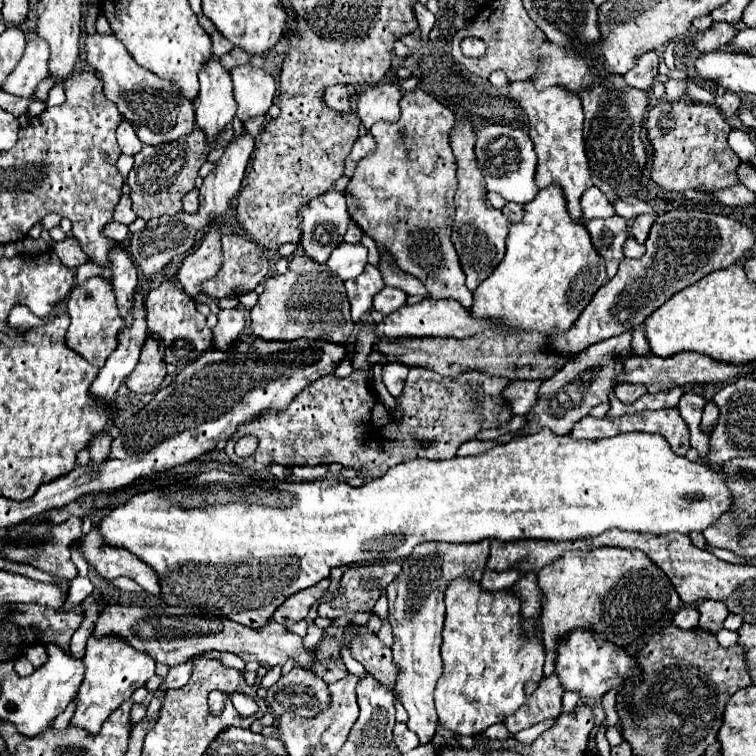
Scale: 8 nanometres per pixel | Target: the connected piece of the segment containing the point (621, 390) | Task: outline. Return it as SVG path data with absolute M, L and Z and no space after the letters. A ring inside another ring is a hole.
M619 384L615 388L615 396L623 402L623 404L633 404L635 400L639 400L643 394L647 392L647 388L643 388L643 384Z

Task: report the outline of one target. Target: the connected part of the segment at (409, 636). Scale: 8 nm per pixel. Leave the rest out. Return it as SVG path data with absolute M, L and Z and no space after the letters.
M489 540L473 544L443 544L423 542L411 556L401 560L401 574L387 586L389 598L389 624L393 626L393 660L399 668L395 682L395 696L405 706L409 720L407 728L419 736L419 744L429 744L437 730L437 712L433 692L439 676L443 674L441 660L441 630L443 630L443 592L455 578L467 576L475 582L481 580L489 556Z

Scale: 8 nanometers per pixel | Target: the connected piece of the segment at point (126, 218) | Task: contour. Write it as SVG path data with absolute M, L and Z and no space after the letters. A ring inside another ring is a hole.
M121 196L117 208L115 208L115 216L113 216L115 222L121 222L121 224L131 224L137 220L137 214L131 210L131 198L129 196Z

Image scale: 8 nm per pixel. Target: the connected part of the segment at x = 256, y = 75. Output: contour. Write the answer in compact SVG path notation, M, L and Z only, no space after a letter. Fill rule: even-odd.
M239 66L231 70L233 92L239 104L237 118L247 122L257 116L265 116L275 98L275 80L263 68Z

